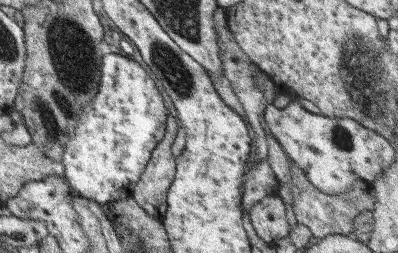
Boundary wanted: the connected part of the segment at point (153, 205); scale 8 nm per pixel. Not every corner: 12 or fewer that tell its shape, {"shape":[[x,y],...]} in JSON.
{"shape":[[178,124],[142,172],[130,197],[150,217],[162,217],[167,189],[176,175],[170,152]]}

